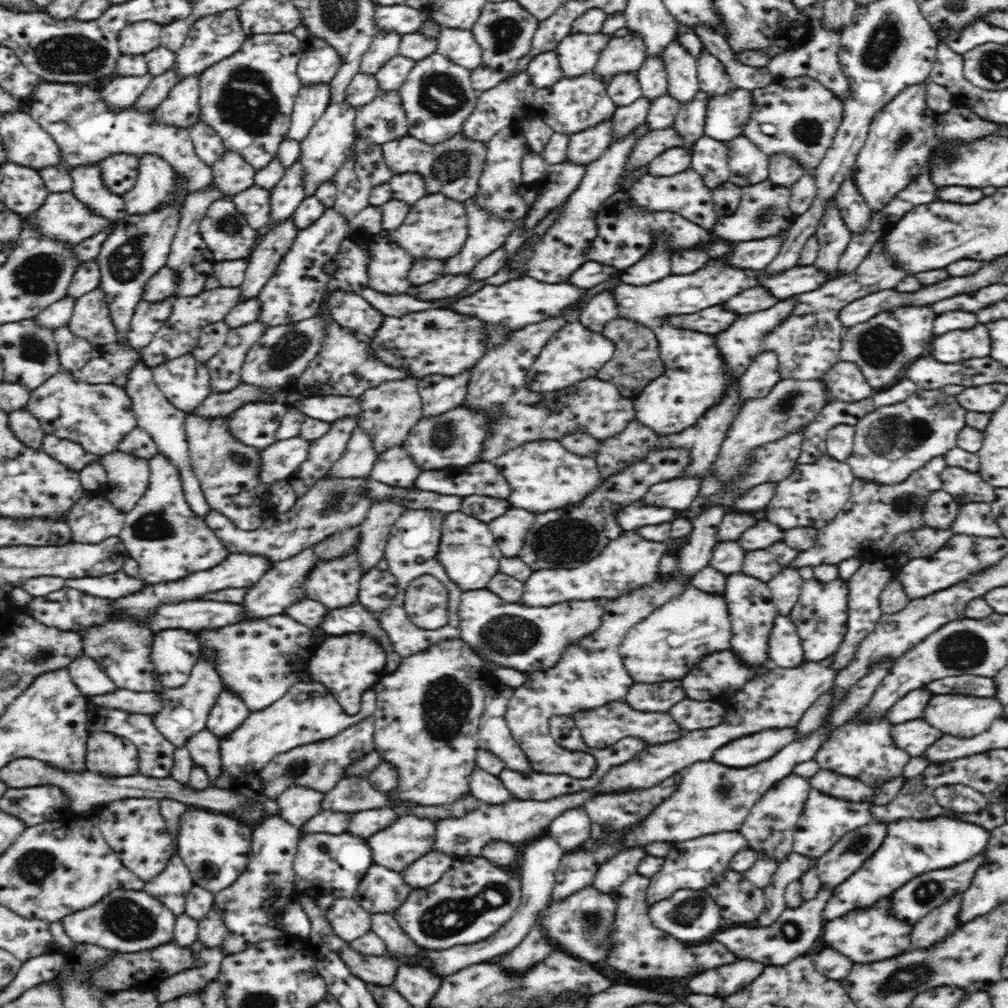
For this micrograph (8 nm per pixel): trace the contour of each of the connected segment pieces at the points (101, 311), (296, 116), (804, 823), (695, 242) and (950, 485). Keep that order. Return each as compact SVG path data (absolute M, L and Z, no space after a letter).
M101 288L75 300L67 327L72 334L85 338L94 346L117 342L116 327L110 320L110 309Z
M330 83L302 85L291 115L286 140L302 142L330 105Z
M811 788L794 831L793 852L815 859L824 856L850 830L878 822L869 810L870 805L872 805L870 800L864 802L842 800Z
M626 190L616 191L611 194L600 206L600 210L596 212L596 239L593 240L591 248L587 251L589 261L594 261L618 269L620 272L632 266L634 262L638 262L646 252L650 253L650 246L653 244L656 234L665 234L669 236L668 244L670 250L684 250L684 248L694 248L700 244L708 244L708 254L712 258L716 256L724 256L724 254L733 254L734 242L726 240L718 240L713 242L715 238L712 230L706 230L686 220L679 214L672 212L652 212L639 208L637 204L631 202L630 195Z
M947 466L941 472L941 489L952 495L958 502L991 503L995 499L995 487L988 484L980 473L968 472L962 468Z

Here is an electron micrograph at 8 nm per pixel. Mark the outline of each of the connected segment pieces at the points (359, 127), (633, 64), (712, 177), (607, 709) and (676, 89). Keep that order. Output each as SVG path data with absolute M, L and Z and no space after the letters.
M398 91L381 92L370 104L356 107L356 133L372 144L384 145L408 135L406 110Z
M635 32L622 37L612 36L601 50L598 62L593 66L593 74L606 84L620 72L637 74L647 58L646 49L642 37Z
M702 136L693 146L691 155L691 169L700 174L704 180L704 185L712 190L729 181L729 164L728 164L728 143L716 141L708 136Z
M623 699L602 704L602 706L590 708L590 710L578 710L574 718L583 741L595 749L616 744L618 740L622 740L626 736L637 736L645 740L648 745L666 744L666 742L680 738L679 725L670 718L669 712L640 712L630 708L630 705L626 704Z
M677 37L664 48L662 54L667 72L667 94L682 105L694 100L699 90L697 59L677 41Z

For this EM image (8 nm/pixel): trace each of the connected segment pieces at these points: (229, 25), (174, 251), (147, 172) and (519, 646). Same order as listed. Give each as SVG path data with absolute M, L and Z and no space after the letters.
M230 8L230 10L200 17L193 22L184 44L175 52L173 68L175 68L179 81L184 80L186 76L201 75L209 66L240 50L248 35L241 27L238 15L237 8Z
M213 184L204 191L191 193L184 200L181 206L181 217L178 223L176 234L174 235L174 242L170 248L170 256L166 261L166 266L172 268L177 274L177 288L175 290L175 297L188 296L193 297L200 294L204 288L204 282L207 278L213 276L213 268L217 261L214 256L211 255L211 251L206 247L202 235L198 228L198 224L208 207L212 202L218 199L226 198L223 196L224 193L218 189L218 185Z
M152 154L139 159L136 185L124 194L126 215L148 214L172 202L176 196L176 175L172 167L160 157Z
M488 588L464 591L459 606L460 637L470 649L474 649L484 661L520 672L534 672L554 668L565 655L566 648L582 637L598 632L602 616L606 616L603 600L572 600L550 607L528 607L518 603L506 603Z

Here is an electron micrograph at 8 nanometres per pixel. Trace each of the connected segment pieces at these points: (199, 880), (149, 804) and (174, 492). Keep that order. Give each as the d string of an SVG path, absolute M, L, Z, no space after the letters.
M200 808L186 810L179 825L177 852L190 870L193 884L215 893L230 886L246 871L252 840L252 828L246 822L238 820L235 816Z
M130 797L112 801L112 814L116 812L118 818L112 816L112 825L103 828L103 837L124 867L146 883L163 872L172 856L173 838L167 832L158 799Z
M160 452L149 459L149 485L146 492L136 502L136 506L125 513L125 523L119 532L130 556L138 560L139 577L147 584L164 584L180 580L193 572L217 567L229 555L221 540L207 523L198 518L186 502L178 469Z

